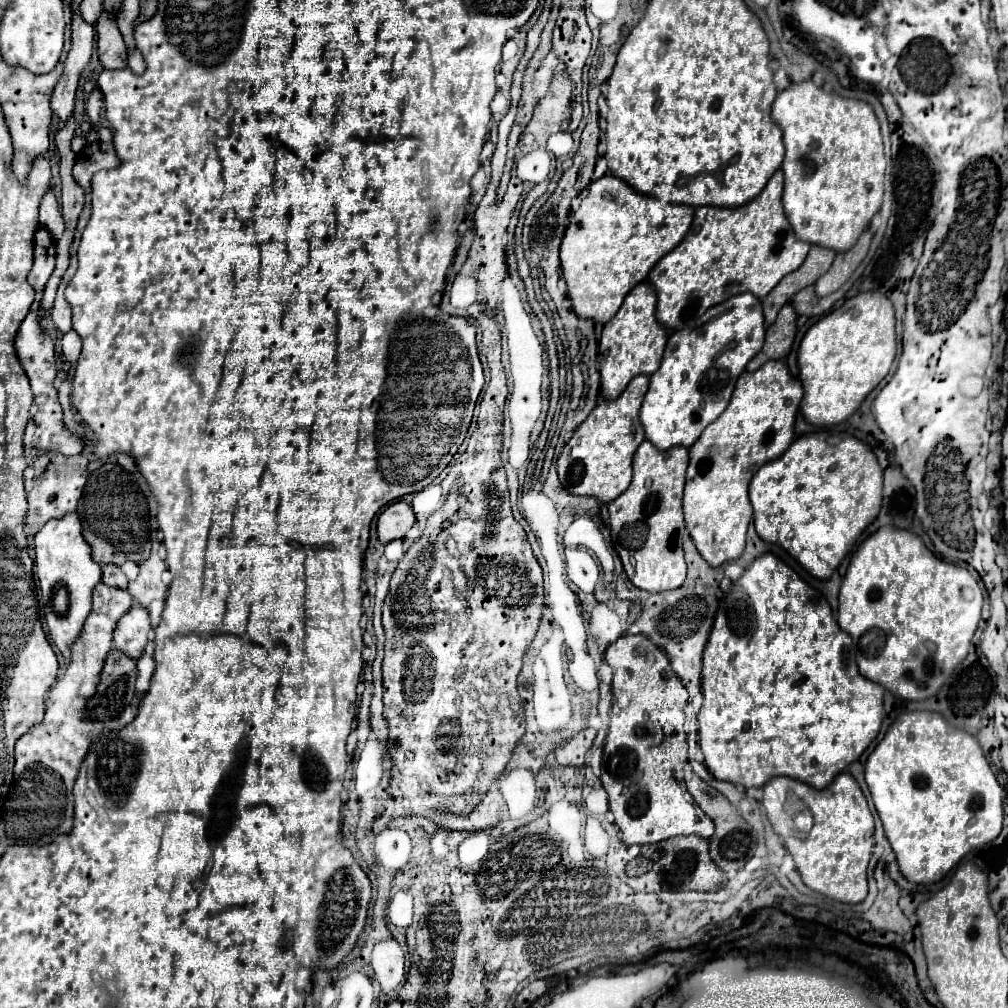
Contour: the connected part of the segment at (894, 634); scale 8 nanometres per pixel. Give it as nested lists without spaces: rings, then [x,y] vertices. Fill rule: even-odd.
[[[885,526],[871,534],[851,556],[839,592],[837,624],[853,638],[855,658],[863,678],[881,684],[903,700],[927,700],[947,684],[953,670],[965,660],[981,620],[981,606],[983,594],[969,570],[939,560],[925,548],[917,534]]]

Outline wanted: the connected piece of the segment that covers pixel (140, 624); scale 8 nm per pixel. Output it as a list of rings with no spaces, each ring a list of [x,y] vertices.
[[[133,606],[115,628],[115,648],[137,660],[149,642],[149,632],[149,612],[143,606]]]

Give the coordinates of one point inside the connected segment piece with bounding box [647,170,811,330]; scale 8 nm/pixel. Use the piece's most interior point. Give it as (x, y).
(727, 251)

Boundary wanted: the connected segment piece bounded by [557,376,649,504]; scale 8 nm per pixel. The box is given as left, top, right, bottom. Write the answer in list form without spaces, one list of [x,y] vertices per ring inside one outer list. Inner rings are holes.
[[[647,376],[633,378],[617,400],[601,400],[589,414],[589,418],[575,430],[557,460],[559,482],[569,494],[593,496],[599,502],[609,504],[627,490],[633,474],[633,454],[637,446],[645,440],[645,432],[639,422],[639,408],[647,388]]]

